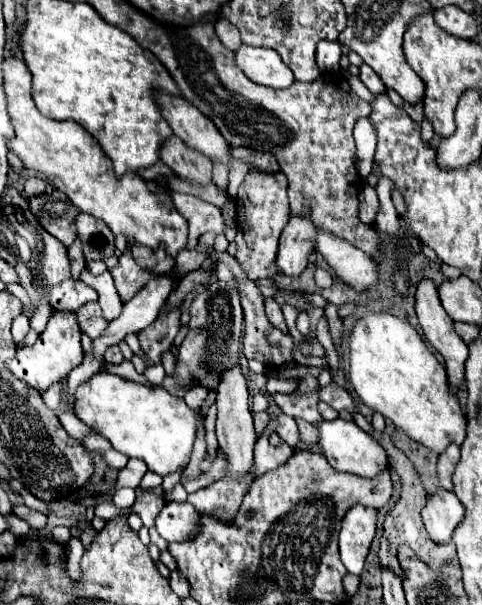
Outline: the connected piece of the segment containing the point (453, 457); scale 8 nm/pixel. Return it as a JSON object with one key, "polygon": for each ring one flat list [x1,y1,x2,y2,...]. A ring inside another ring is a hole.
{"polygon":[[450,445,440,457,438,457,438,481,446,491,452,491,452,471,460,459,460,447]]}

